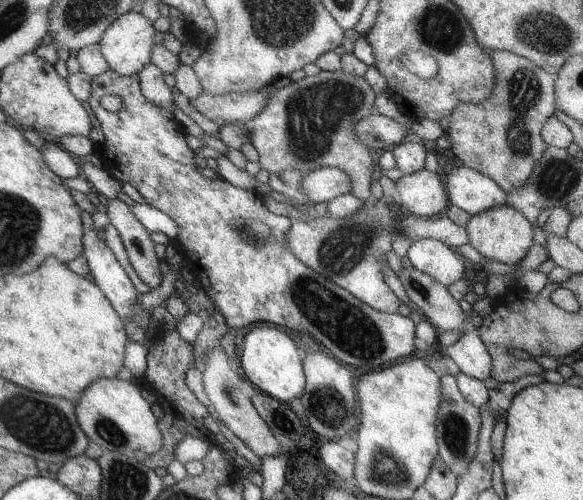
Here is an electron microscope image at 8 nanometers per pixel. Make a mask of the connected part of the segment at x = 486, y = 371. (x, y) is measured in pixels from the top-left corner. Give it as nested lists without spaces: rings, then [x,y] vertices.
[[[469,327],[454,344],[441,351],[452,358],[464,374],[484,381],[492,372],[492,356],[480,340],[478,330],[479,328]]]

